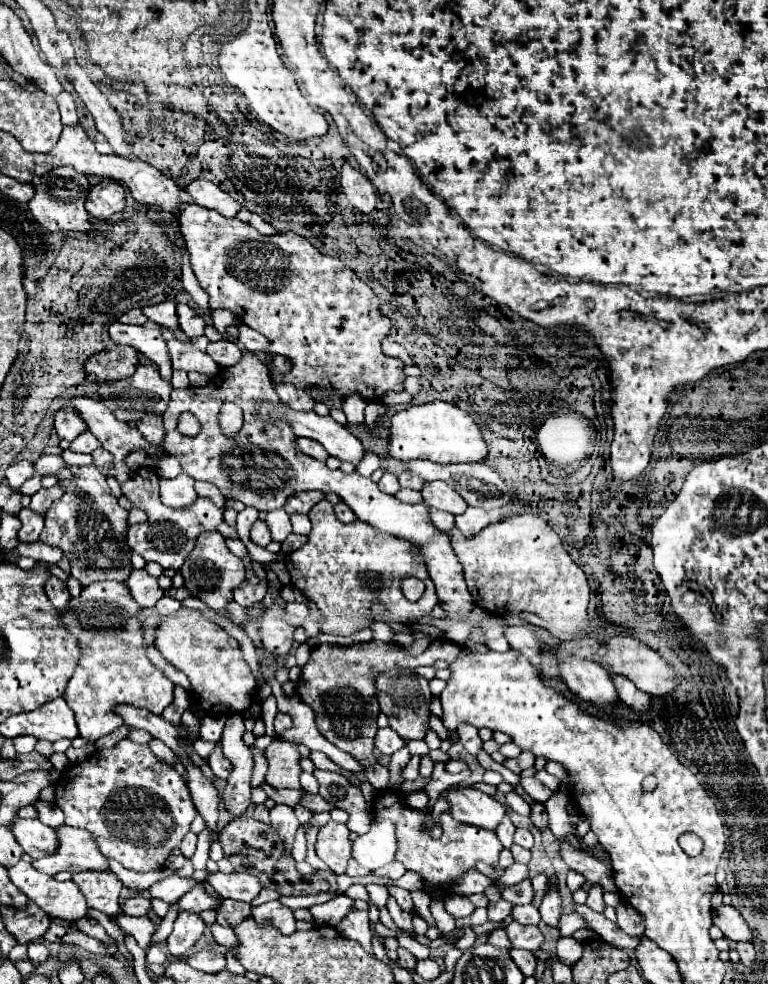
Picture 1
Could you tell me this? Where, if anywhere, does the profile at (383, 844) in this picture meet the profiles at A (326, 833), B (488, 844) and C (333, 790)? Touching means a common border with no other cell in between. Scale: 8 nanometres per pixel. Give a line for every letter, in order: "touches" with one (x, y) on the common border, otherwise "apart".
A: touches (351, 850)
B: touches (394, 833)
C: touches (366, 831)

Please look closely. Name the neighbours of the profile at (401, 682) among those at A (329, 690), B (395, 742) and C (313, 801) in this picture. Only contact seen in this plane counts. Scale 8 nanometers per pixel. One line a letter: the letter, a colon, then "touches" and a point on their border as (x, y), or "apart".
A: touches (375, 686)
B: touches (397, 733)
C: apart

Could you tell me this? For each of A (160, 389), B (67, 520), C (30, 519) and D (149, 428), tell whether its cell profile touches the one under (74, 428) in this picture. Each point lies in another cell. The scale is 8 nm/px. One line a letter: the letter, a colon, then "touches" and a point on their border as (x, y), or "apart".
A: apart
B: apart
C: apart
D: apart

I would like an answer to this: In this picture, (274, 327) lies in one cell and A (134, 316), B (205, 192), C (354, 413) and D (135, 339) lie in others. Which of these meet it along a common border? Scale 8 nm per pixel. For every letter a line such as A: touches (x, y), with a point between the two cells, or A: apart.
A: apart
B: touches (214, 210)
C: touches (351, 394)
D: apart

